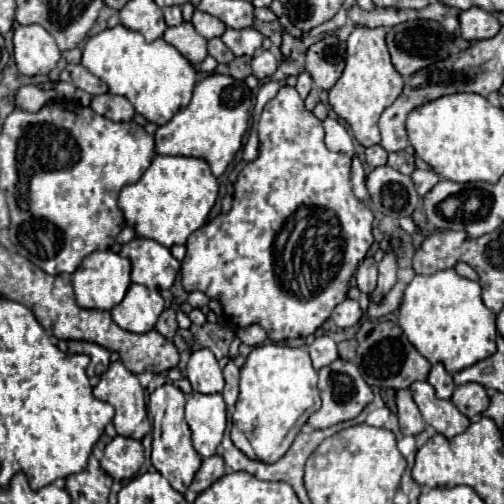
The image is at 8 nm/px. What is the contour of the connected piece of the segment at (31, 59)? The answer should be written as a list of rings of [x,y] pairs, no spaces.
[[[38,24],[18,26],[14,30],[14,60],[24,76],[48,74],[60,60],[54,38]]]

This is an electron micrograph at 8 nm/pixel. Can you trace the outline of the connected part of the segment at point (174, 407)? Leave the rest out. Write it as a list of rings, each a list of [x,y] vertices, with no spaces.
[[[164,384],[150,394],[147,409],[153,418],[151,462],[154,468],[170,482],[170,486],[174,490],[178,490],[180,494],[184,494],[188,490],[190,482],[194,480],[194,474],[198,472],[198,468],[202,464],[200,454],[192,446],[190,428],[184,420],[184,404],[186,404],[186,400],[184,400],[182,390],[174,384]]]

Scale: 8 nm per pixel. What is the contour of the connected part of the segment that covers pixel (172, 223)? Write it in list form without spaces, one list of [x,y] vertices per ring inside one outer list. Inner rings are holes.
[[[158,154],[138,182],[122,188],[118,208],[124,214],[126,226],[130,226],[136,236],[156,240],[170,248],[174,244],[184,244],[194,230],[206,224],[216,196],[218,180],[204,160]]]

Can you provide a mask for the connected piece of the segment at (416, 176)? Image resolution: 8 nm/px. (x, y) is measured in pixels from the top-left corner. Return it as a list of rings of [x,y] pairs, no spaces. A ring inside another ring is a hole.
[[[418,168],[412,172],[410,178],[412,178],[412,182],[414,182],[414,186],[416,186],[420,196],[424,196],[440,180],[440,176],[436,172],[432,172],[432,170],[418,170]]]

